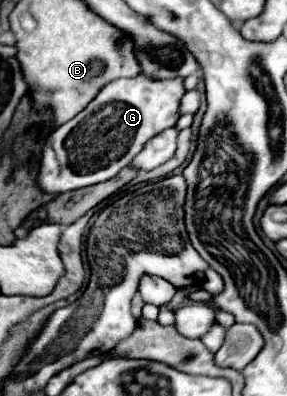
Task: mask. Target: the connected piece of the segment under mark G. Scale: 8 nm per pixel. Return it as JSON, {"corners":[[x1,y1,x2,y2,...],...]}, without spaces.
{"corners":[[139,74,135,78,121,78,109,82,85,110,81,110,75,118,71,118,69,122,61,124,57,130,51,132,49,140,43,146,43,158,35,184,41,188,41,192,63,194,69,190,111,180,141,152,147,140,175,126,175,122,179,120,179,100,183,94,183,80,151,80]]}

